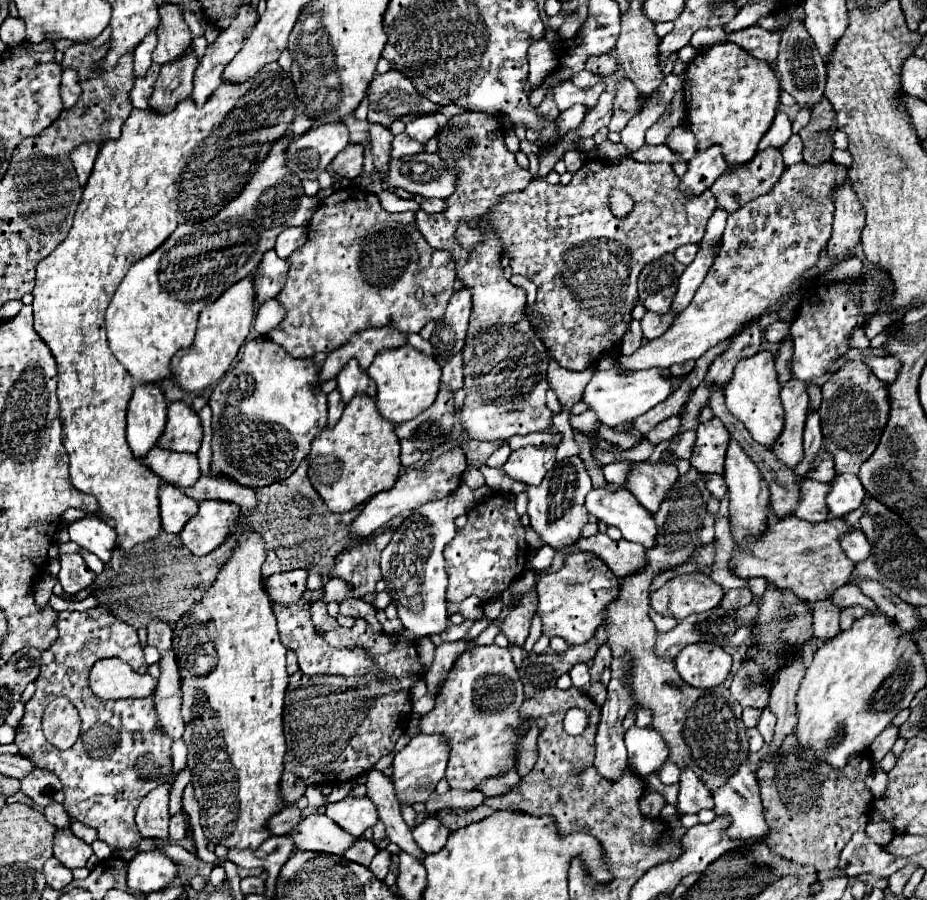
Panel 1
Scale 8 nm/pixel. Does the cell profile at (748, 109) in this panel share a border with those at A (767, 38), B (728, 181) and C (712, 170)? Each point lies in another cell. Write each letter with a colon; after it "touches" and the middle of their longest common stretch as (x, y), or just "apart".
A: touches (750, 53)
B: touches (745, 162)
C: touches (720, 152)

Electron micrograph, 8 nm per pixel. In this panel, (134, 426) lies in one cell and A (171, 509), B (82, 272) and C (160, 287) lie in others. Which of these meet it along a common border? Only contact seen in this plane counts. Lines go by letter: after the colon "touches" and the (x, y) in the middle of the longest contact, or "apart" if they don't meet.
A: apart
B: touches (126, 427)
C: touches (147, 383)

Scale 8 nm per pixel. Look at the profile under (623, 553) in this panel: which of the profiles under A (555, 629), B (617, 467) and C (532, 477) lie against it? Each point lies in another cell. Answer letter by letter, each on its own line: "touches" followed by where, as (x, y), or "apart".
A: touches (602, 560)
B: apart
C: apart

